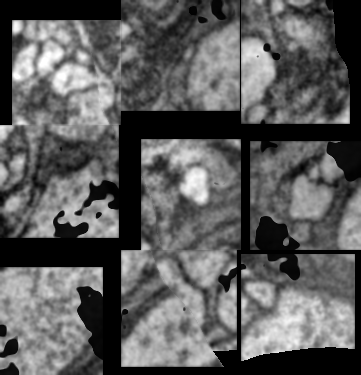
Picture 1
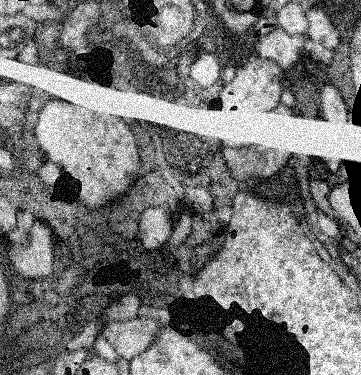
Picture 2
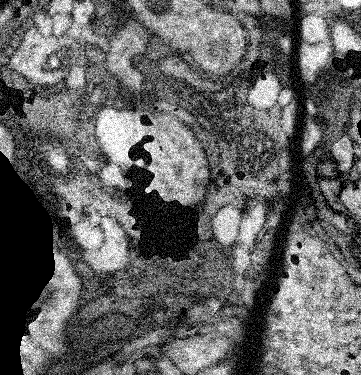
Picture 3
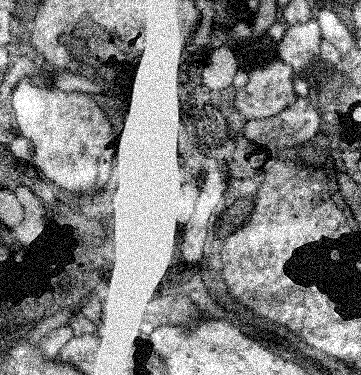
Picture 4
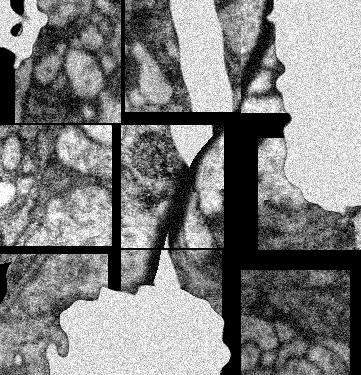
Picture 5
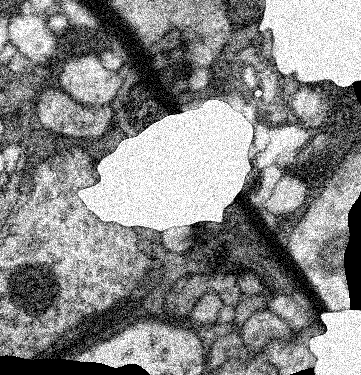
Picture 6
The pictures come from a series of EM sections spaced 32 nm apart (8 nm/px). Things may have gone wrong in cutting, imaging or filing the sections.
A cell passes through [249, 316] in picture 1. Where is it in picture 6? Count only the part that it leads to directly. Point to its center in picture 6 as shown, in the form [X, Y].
[262, 326]

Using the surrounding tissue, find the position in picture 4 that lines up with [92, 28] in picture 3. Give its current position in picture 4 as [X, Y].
[17, 4]

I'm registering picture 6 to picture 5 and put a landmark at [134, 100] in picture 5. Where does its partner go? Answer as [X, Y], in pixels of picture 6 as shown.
[109, 63]

